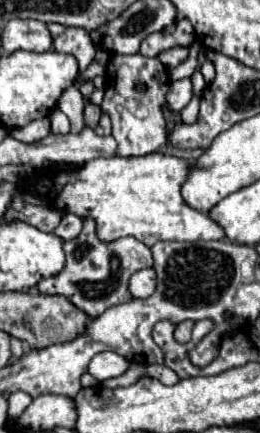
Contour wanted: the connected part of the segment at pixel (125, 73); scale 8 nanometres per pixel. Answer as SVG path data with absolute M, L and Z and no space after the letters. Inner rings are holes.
M111 53L105 73L105 97L101 109L111 117L113 123L113 137L119 145L121 157L133 155L147 155L163 145L167 145L167 129L165 129L165 93L169 89L169 71L161 65L159 59L135 55L119 55ZM145 83L147 91L137 91L135 85Z

